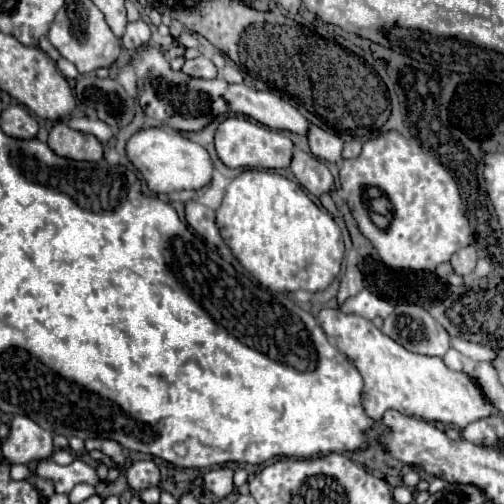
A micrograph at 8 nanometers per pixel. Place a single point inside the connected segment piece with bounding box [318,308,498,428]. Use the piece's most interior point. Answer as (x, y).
(394, 379)

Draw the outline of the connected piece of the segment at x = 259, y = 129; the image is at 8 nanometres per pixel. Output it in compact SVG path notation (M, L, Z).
M224 118L216 130L216 152L228 168L288 168L294 142L282 132L262 124L250 124L246 118Z

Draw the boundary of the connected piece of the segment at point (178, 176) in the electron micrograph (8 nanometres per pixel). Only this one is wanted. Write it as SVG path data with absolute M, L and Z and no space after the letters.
M144 128L126 142L126 156L142 174L150 192L168 194L178 190L200 190L212 180L212 160L208 152L174 130Z

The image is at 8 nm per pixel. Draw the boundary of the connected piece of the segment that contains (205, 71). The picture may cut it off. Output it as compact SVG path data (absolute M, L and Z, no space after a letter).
M198 56L198 58L186 60L182 72L190 74L190 76L196 76L196 78L214 78L216 76L216 66L206 56Z

